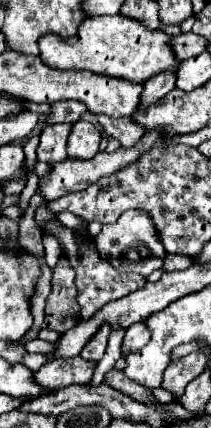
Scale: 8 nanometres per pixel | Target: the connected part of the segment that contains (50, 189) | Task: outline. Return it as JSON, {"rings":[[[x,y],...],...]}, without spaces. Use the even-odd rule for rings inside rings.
{"rings":[[[146,132],[142,144],[136,146],[136,148],[130,148],[130,150],[122,150],[122,148],[120,148],[120,150],[116,150],[114,154],[98,152],[96,156],[92,156],[92,158],[88,158],[88,160],[66,158],[64,162],[56,162],[56,164],[52,164],[52,170],[50,170],[44,178],[40,178],[38,192],[40,192],[40,196],[42,196],[46,202],[52,202],[52,200],[56,200],[56,198],[60,198],[60,196],[66,196],[66,194],[70,194],[70,192],[84,190],[84,188],[88,188],[90,184],[94,184],[96,180],[100,180],[100,178],[104,178],[104,176],[110,176],[112,172],[118,172],[120,168],[124,168],[124,166],[132,164],[134,160],[138,160],[138,158],[144,154],[144,150],[148,150],[148,148],[150,148],[156,140],[160,140],[160,138],[162,138],[160,132]]]}

